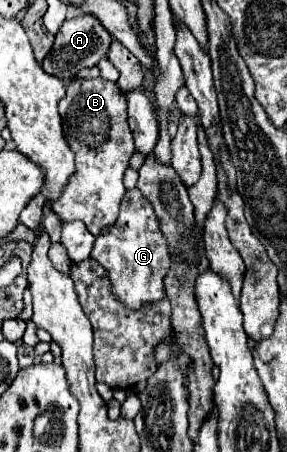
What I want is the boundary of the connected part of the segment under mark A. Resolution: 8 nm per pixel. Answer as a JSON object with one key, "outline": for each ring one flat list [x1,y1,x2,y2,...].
{"outline":[[75,16,71,20,65,20,59,28,59,32,55,34,55,44,49,50,49,54,45,56,45,60,41,62,43,70,59,80,69,82,73,76,77,76,77,70,81,68,91,68,95,66,101,58,105,58,105,54,109,52,109,44,111,44,111,36,109,32,95,22,93,16]]}

